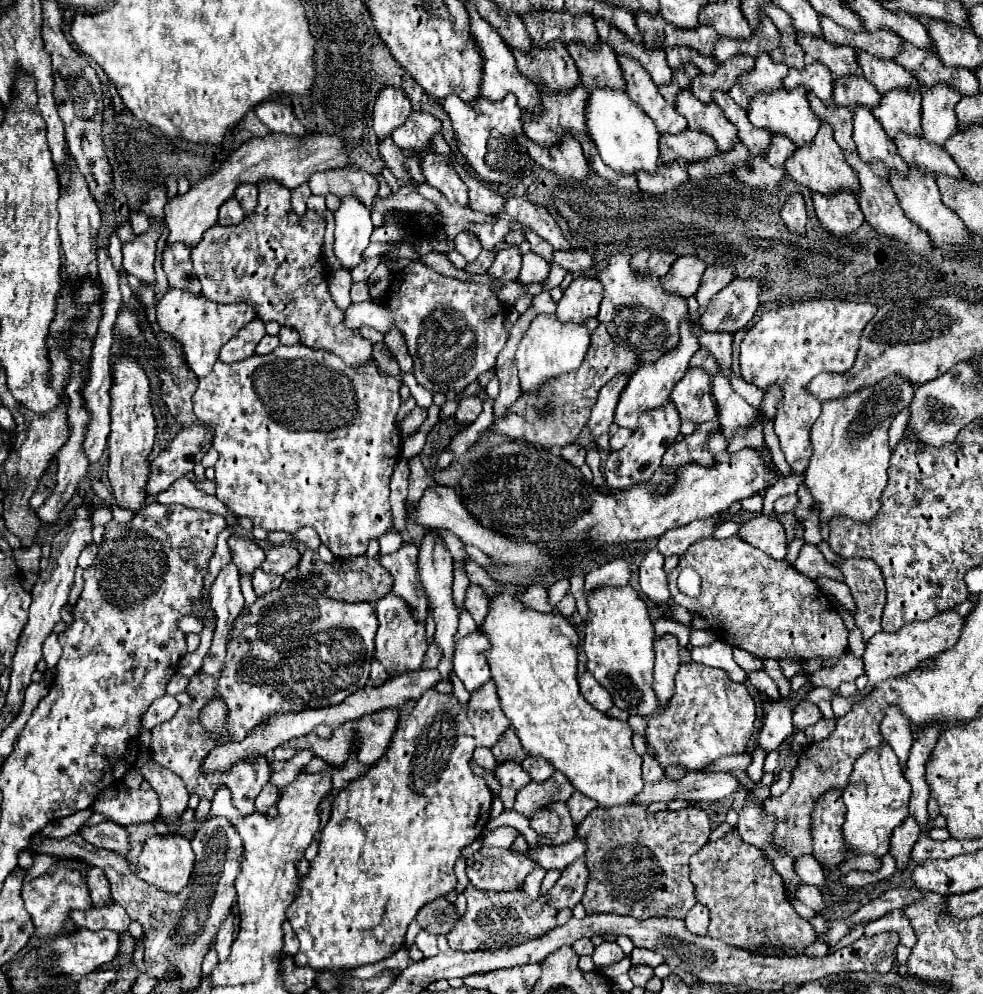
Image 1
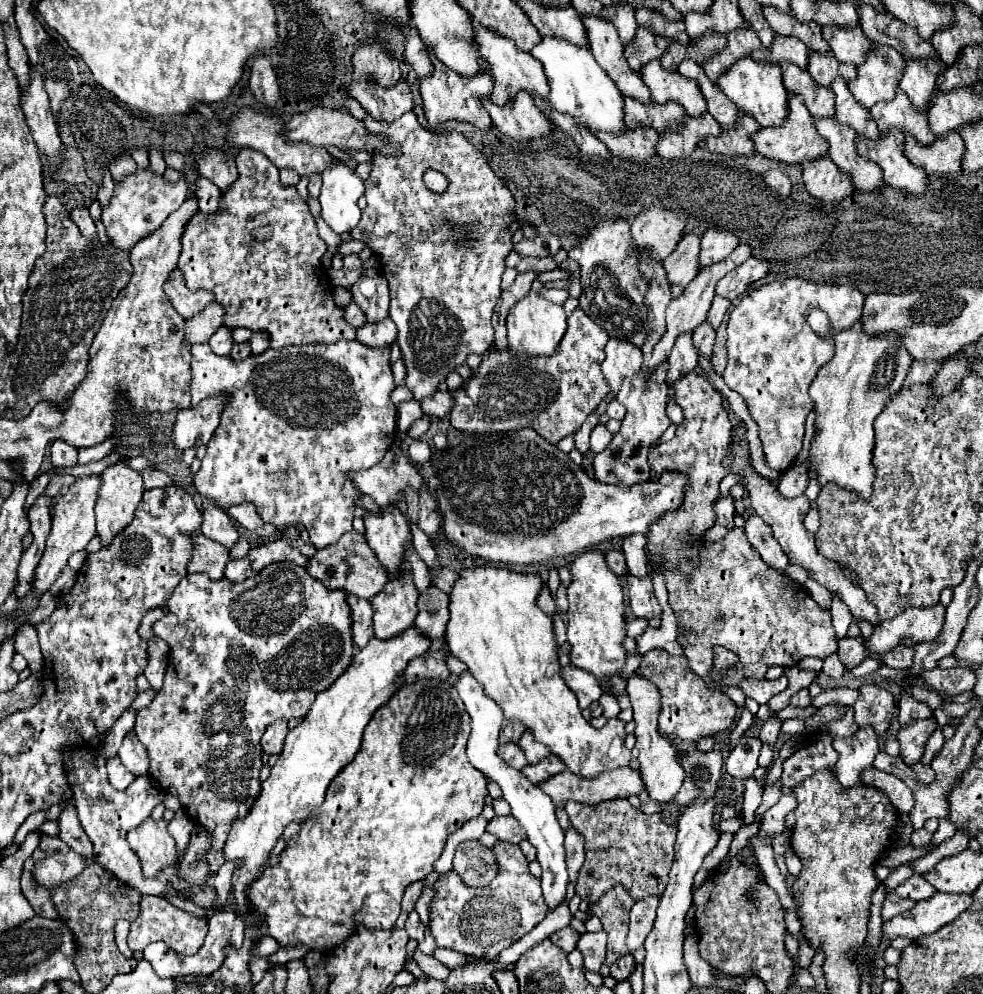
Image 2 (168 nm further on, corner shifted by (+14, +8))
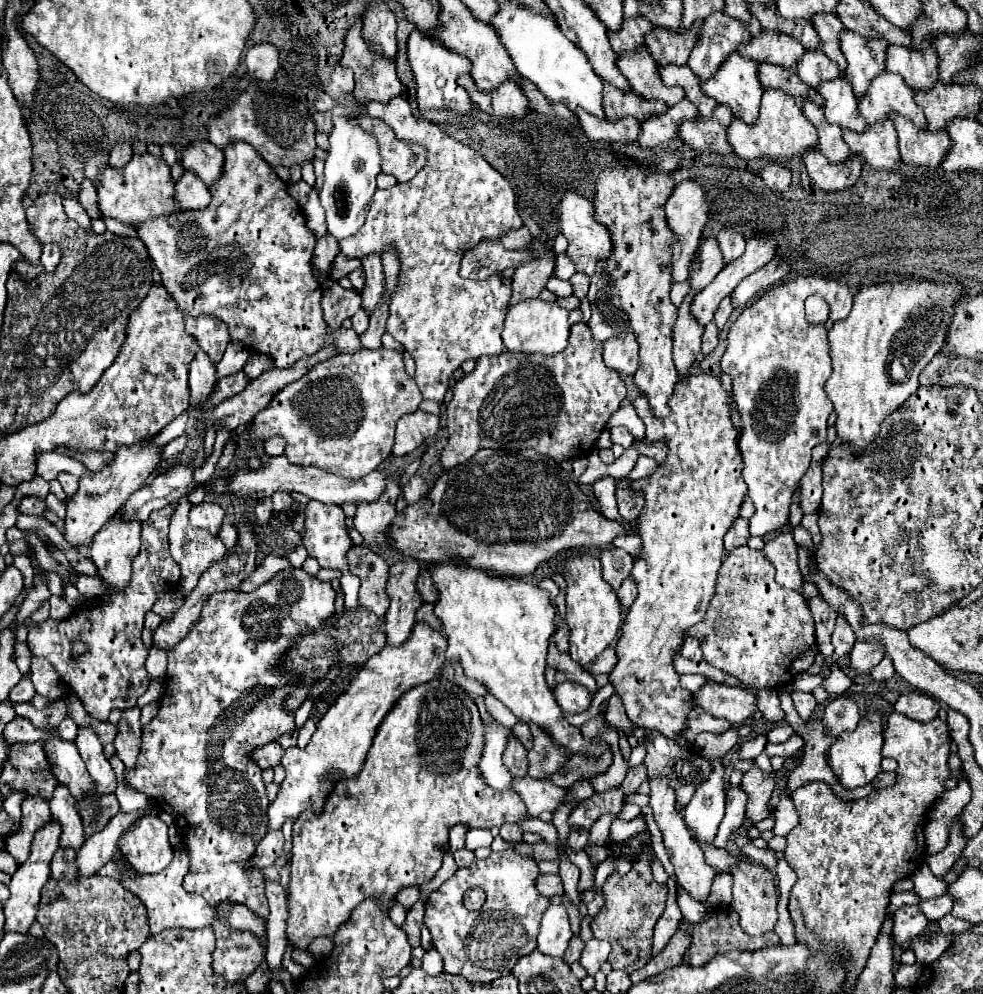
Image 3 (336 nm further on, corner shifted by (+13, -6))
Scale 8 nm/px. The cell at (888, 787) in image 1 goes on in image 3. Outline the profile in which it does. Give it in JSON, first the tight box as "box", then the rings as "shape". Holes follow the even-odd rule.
{"box":[827,707,883,789],"shape":[[[877,707],[865,711],[855,731],[843,731],[835,745],[827,751],[831,769],[839,775],[839,781],[845,789],[855,789],[871,783],[881,773],[881,745],[883,745],[883,713]]]}

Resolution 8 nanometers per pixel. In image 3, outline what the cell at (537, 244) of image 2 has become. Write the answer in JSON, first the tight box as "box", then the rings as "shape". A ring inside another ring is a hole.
{"box":[459,241,531,280],"shape":[[[483,241],[467,249],[467,255],[463,255],[459,275],[465,279],[485,280],[495,273],[505,271],[507,267],[515,269],[517,265],[529,259],[531,255],[527,255],[525,251],[509,251],[501,243]]]}

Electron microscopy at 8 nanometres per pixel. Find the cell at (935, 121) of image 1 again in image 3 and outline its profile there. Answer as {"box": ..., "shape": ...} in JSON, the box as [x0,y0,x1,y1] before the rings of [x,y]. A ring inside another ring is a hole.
{"box":[885,39,939,91],"shape":[[[923,39],[921,49],[907,49],[907,47],[887,47],[887,63],[885,69],[891,73],[899,73],[907,87],[919,91],[919,89],[931,89],[935,81],[939,79],[939,59],[933,49],[933,45]]]}

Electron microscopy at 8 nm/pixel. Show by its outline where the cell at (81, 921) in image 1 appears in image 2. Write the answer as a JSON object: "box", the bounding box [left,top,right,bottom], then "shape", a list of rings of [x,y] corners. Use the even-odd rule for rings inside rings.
{"box":[20,871,58,919],"shape":[[[28,871],[22,873],[20,883],[22,893],[28,897],[32,909],[36,911],[36,915],[42,915],[42,917],[48,917],[48,919],[56,919],[58,917],[58,911],[56,911],[56,905],[52,901],[50,891],[46,891],[40,885],[34,885],[34,881],[32,881]]]}

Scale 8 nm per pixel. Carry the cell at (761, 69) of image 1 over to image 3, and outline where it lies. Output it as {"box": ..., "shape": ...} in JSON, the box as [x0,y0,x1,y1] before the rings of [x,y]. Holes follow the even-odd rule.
{"box":[687,11,751,79],"shape":[[[715,11],[703,21],[699,39],[689,55],[687,65],[697,77],[709,79],[727,59],[727,55],[733,53],[739,45],[745,45],[749,39],[751,35],[743,21]]]}

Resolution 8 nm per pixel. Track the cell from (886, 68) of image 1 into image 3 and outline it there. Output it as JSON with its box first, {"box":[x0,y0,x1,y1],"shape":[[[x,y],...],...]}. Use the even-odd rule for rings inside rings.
{"box":[811,15,845,69],"shape":[[[813,15],[811,23],[821,39],[821,49],[825,55],[839,65],[839,69],[845,69],[845,57],[839,47],[839,33],[845,29],[843,23],[837,19],[837,15]]]}

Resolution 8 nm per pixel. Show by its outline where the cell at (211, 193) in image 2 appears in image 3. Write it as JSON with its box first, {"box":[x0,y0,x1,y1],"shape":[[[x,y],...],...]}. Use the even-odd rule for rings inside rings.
{"box":[175,171,211,211],"shape":[[[185,171],[185,175],[175,183],[175,201],[179,203],[181,211],[193,211],[207,207],[211,193],[207,185],[193,173]]]}

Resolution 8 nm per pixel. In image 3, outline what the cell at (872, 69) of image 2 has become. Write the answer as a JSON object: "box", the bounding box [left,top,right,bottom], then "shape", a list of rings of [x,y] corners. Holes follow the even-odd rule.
{"box":[841,31,887,97],"shape":[[[841,31],[841,51],[847,59],[847,77],[857,97],[861,97],[871,79],[885,69],[887,39],[867,39],[855,31]]]}

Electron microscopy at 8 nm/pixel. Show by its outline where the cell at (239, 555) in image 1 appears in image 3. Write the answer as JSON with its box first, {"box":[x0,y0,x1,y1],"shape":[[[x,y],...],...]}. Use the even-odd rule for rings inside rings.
{"box":[189,503,223,533],"shape":[[[199,503],[193,505],[189,511],[189,521],[193,527],[205,529],[209,533],[217,533],[223,523],[223,509],[215,503]]]}

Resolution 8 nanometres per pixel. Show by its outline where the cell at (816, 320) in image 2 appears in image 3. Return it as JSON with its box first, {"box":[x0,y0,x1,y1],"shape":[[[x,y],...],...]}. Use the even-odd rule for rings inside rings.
{"box":[825,277,961,451],"shape":[[[907,277],[897,283],[859,287],[853,297],[851,313],[843,321],[837,321],[829,331],[833,375],[825,385],[837,413],[837,435],[849,443],[853,451],[863,451],[871,445],[879,433],[879,423],[919,389],[919,373],[947,341],[947,327],[951,325],[951,315],[955,315],[955,305],[961,297],[961,283],[931,283],[927,279]]]}

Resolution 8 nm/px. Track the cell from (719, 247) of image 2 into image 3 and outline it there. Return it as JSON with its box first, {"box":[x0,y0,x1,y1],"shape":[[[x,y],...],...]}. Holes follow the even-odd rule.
{"box":[717,229,747,263],"shape":[[[723,229],[717,235],[717,239],[719,239],[719,247],[721,247],[725,263],[735,261],[745,251],[745,245],[747,245],[745,235],[739,233],[739,231],[731,231],[731,229]]]}

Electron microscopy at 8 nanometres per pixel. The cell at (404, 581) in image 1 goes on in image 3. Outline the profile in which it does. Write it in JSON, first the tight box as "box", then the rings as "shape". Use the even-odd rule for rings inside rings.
{"box":[355,477,401,545],"shape":[[[391,477],[387,479],[387,487],[383,495],[375,503],[357,503],[355,511],[355,529],[363,535],[369,545],[387,545],[387,531],[391,521],[395,519],[395,501],[401,493],[399,483]]]}

